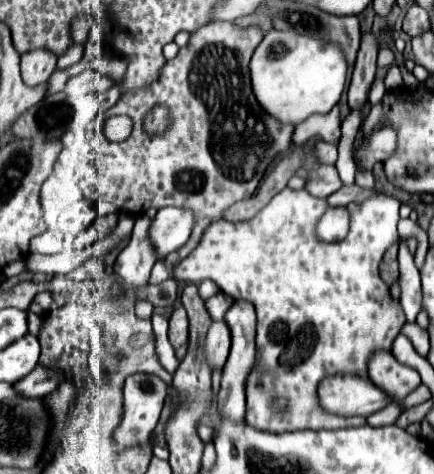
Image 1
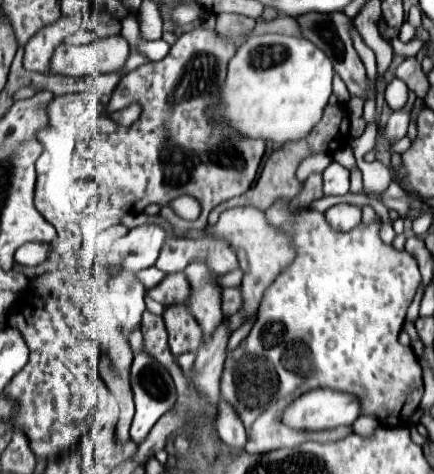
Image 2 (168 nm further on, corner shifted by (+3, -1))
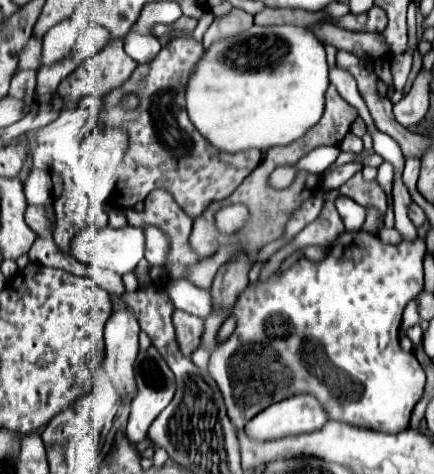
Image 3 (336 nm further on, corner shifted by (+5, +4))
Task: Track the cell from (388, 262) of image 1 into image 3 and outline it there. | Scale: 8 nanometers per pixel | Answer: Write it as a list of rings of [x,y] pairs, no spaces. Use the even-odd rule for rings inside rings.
[[[357,172],[353,178],[349,178],[349,182],[345,182],[339,188],[339,192],[353,198],[357,204],[361,204],[365,208],[375,208],[381,216],[385,216],[385,212],[387,212],[385,192],[381,190],[381,186],[377,182],[365,182],[361,172]]]

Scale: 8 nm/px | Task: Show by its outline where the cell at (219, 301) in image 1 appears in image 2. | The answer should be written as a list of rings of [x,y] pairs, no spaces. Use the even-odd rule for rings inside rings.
[[[229,287],[223,291],[223,313],[233,315],[241,307],[241,287]]]

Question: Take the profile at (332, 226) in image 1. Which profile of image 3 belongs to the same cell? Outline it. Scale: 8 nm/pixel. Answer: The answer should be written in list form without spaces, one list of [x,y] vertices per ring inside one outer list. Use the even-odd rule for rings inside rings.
[[[339,196],[335,200],[335,208],[345,224],[345,230],[361,230],[363,222],[365,222],[365,208],[361,208],[355,200],[351,200],[347,196]]]

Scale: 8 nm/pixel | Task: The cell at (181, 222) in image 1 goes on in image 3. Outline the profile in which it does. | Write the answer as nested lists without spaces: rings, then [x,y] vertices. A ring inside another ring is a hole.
[[[125,226],[125,228],[85,228],[75,240],[71,242],[71,256],[83,264],[95,264],[99,268],[107,268],[119,276],[133,272],[139,260],[145,256],[145,232],[143,228]]]

